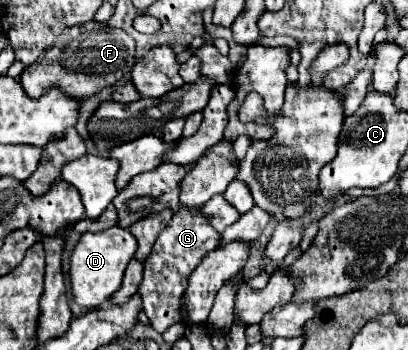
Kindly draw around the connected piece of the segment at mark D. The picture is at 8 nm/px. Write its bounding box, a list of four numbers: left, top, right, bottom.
[71,226,137,308]

